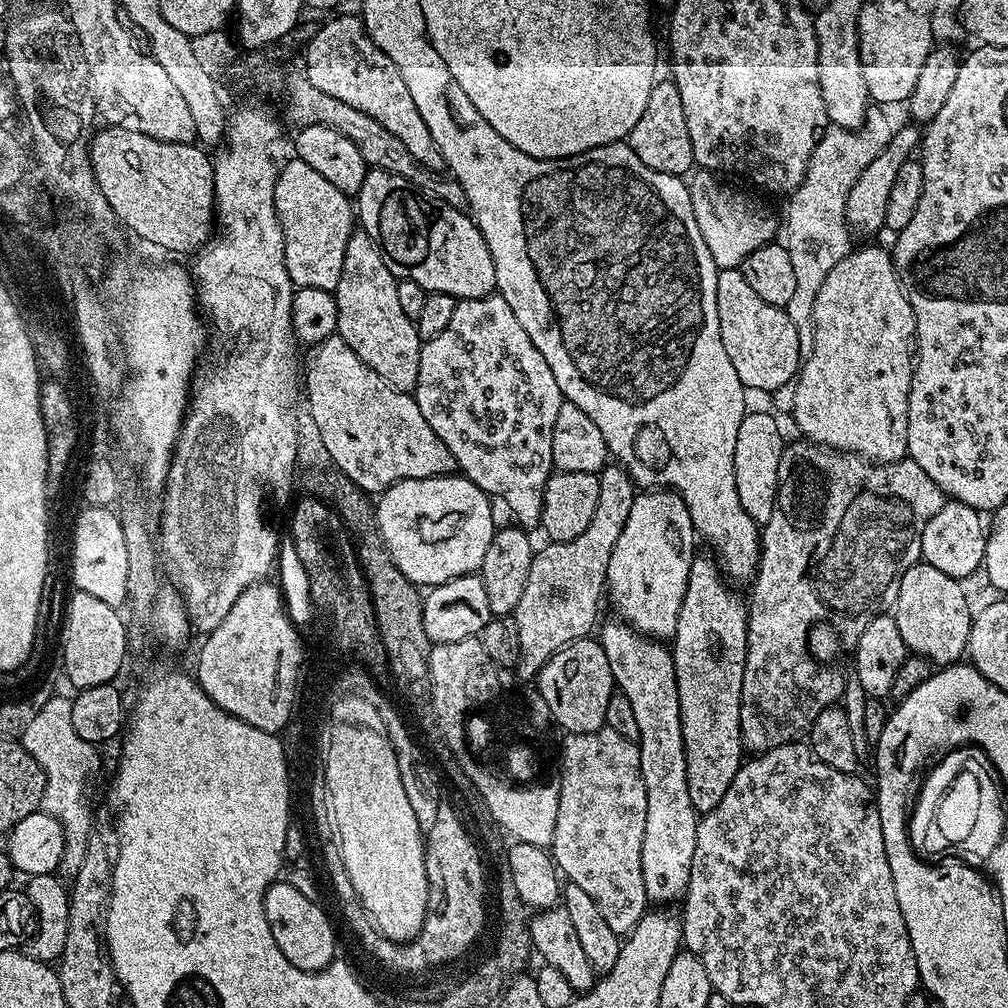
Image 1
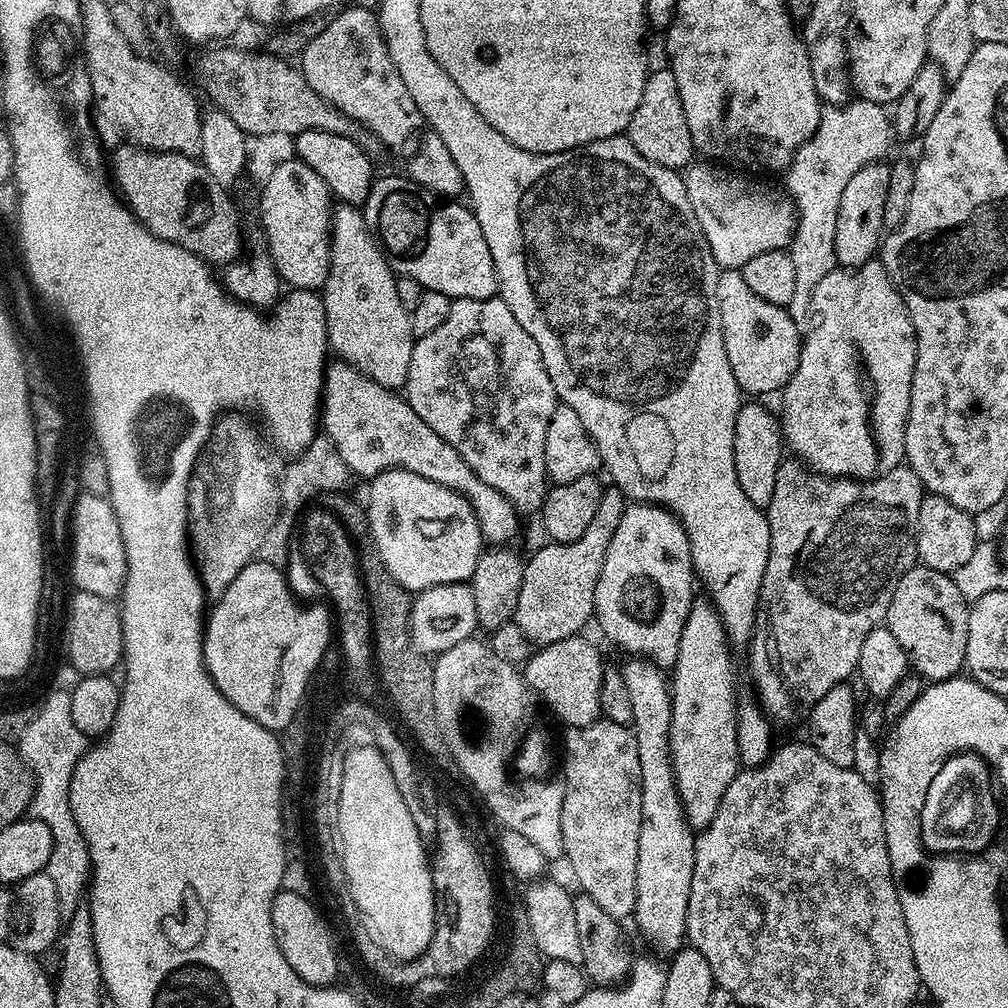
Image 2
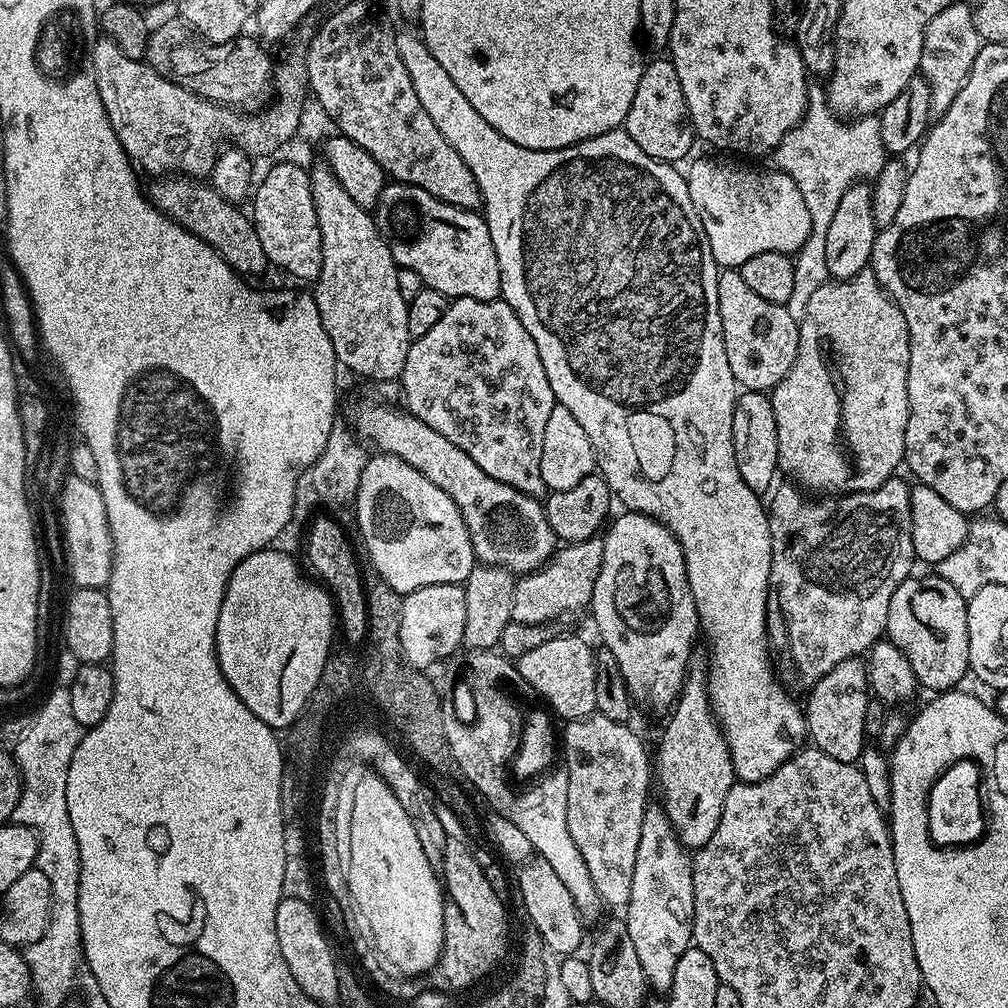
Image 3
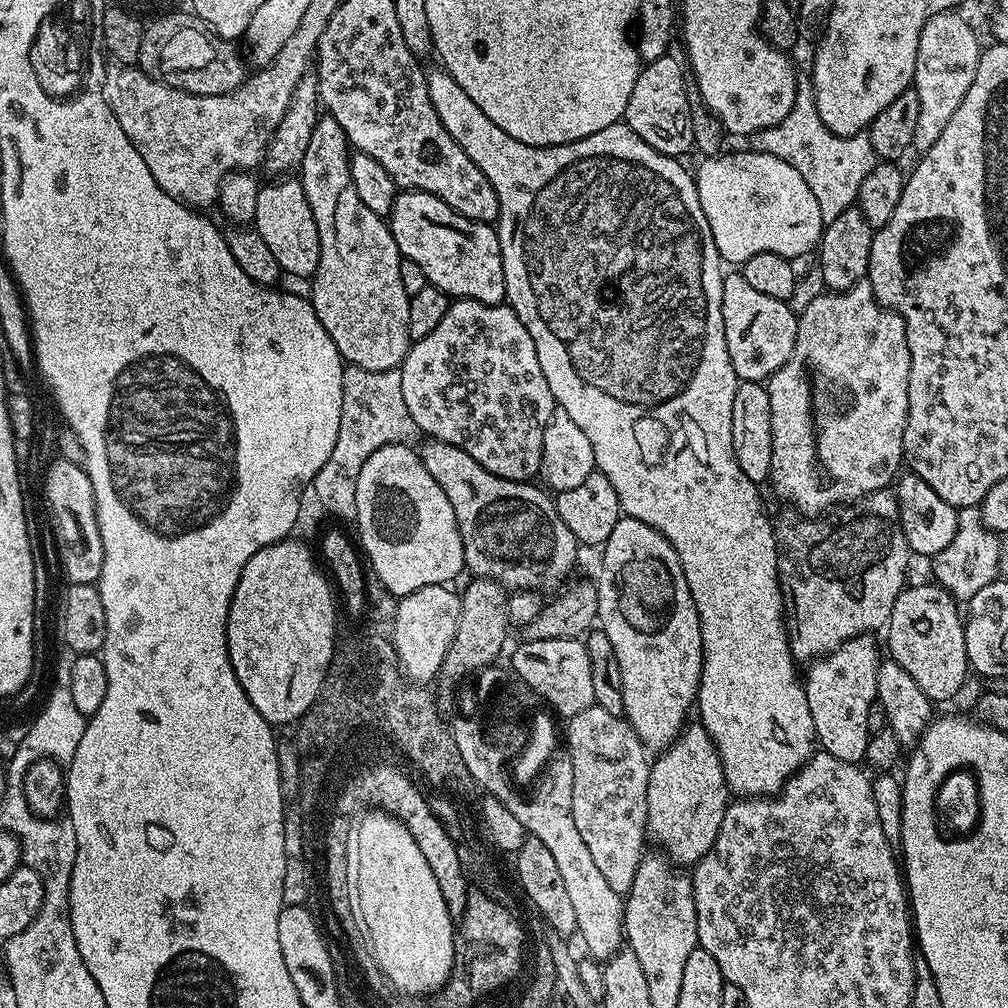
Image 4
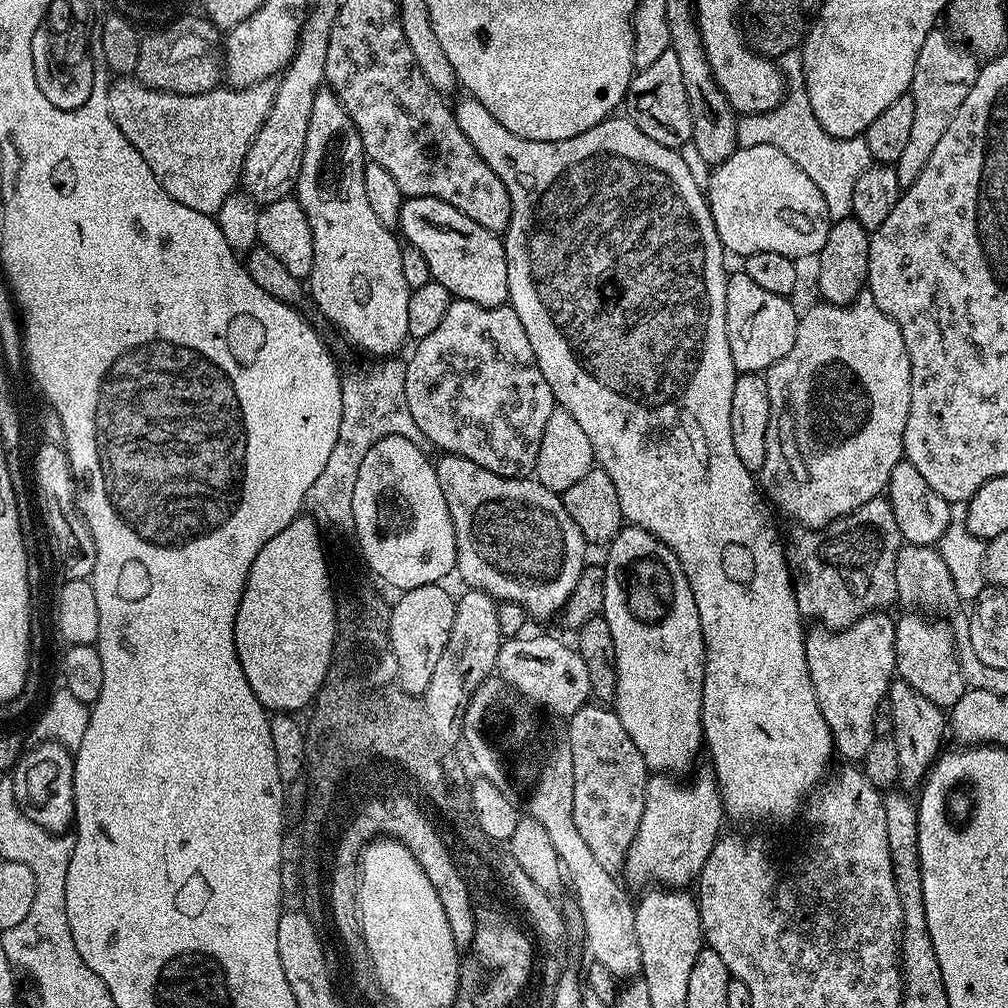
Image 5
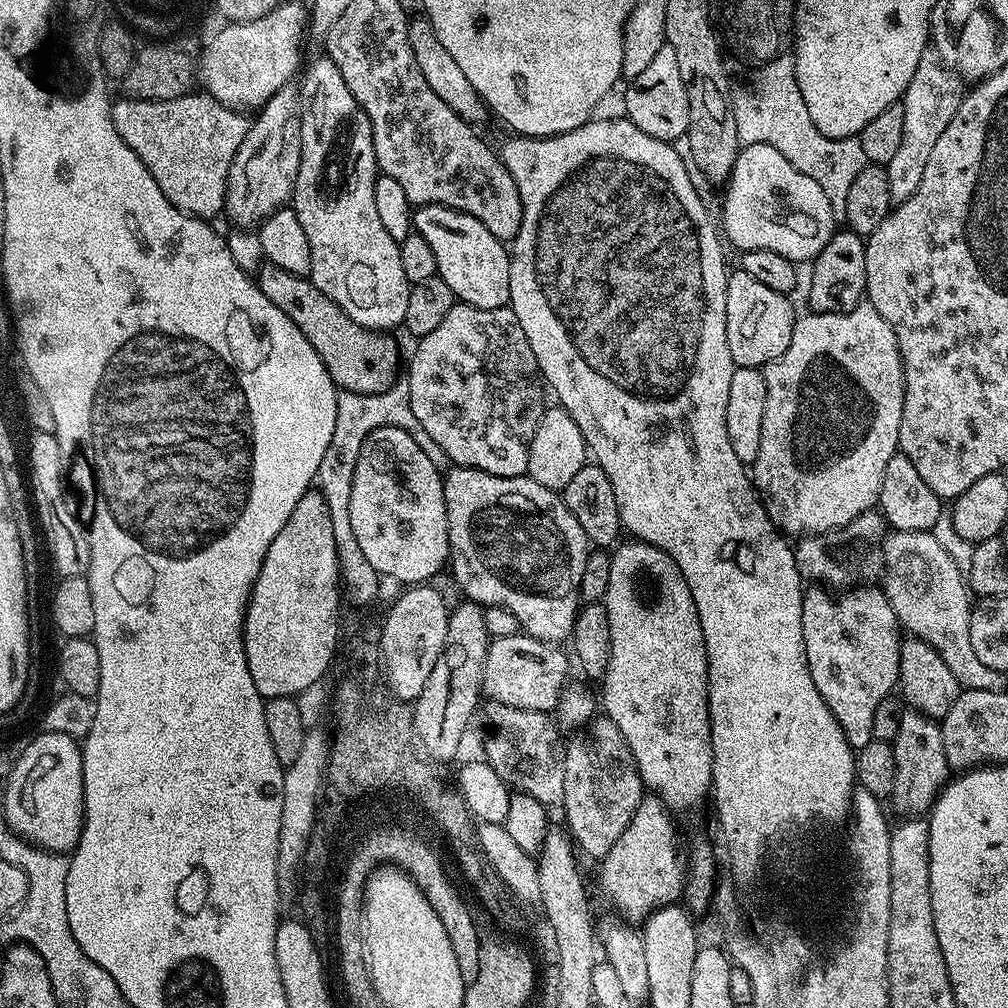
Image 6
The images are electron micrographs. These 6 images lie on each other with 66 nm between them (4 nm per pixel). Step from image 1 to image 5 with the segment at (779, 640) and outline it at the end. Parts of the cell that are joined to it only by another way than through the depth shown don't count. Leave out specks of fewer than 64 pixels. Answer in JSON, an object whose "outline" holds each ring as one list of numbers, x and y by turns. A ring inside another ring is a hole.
{"outline":[[877,498,858,506,850,514,830,522,825,528,795,529,797,532,786,540,788,572,792,576,792,589,801,617,805,621,816,620,817,625,829,630,850,626,868,612,887,609,888,603,897,599,895,586,895,562,902,545,898,522,894,522,894,510,887,498]]}

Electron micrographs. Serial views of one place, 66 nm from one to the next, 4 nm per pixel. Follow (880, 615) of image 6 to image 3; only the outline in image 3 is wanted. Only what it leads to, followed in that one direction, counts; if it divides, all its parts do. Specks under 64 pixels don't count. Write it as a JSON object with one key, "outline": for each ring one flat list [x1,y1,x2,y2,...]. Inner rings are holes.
{"outline":[[853,658,846,662,838,662,838,666,834,666,834,670,830,670,830,674,826,674,818,683,811,685,809,692,812,693,808,696,808,708,806,704,807,739,818,750,830,754,830,758,838,758,838,762,856,764,862,750,866,747,864,727,866,726,866,706,870,699,870,685,865,661]]}

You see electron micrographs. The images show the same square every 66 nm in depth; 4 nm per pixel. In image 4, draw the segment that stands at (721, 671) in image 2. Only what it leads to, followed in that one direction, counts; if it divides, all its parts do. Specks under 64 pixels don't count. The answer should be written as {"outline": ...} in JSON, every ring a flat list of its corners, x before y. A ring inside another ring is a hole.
{"outline":[[699,722,689,723,683,730,680,731,680,737,669,746,659,753,660,756,651,761,648,770,648,781,646,782,646,810,648,811,648,832,661,844,663,855,667,856,673,864,677,866,694,866,705,854,710,850,710,846,714,846,714,838,718,838,718,829,722,827,722,818,726,814,730,803,730,789,726,782,726,774,722,770,722,758,718,758,718,750,714,746,712,739,708,737,708,732,705,730,704,725]]}

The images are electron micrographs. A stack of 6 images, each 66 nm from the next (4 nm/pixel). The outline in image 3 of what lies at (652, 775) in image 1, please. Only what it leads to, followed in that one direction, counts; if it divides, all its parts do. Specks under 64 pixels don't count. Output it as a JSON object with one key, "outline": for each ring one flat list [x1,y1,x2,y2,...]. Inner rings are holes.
{"outline":[[649,803,644,810,642,818,642,838,638,838,638,854,634,854,634,882,630,882,630,898,626,905,626,923,628,925,628,933,630,939,634,941,634,951,638,954,638,962,642,962,642,970,644,977,648,979,648,987,653,993,660,992,666,994,670,990,670,986,674,982,674,969,678,967,678,958,682,958,682,954,686,954,686,950,693,943,692,939,692,919,694,918,694,882,692,881,692,861,689,849,684,847,680,841,680,836,674,830,674,826,670,822,670,818,665,814,663,807,659,803]]}

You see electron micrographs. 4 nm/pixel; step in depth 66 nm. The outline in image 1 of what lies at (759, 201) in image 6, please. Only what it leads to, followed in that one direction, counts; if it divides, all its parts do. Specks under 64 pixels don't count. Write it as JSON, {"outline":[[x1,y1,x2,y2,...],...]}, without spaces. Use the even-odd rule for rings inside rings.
{"outline":[[700,170,687,181,690,202,694,206,694,218,698,222,698,230,702,230,702,242,706,242,706,250,710,250,710,258,714,258,717,269,739,268,751,252,758,250,775,237,772,235,776,232,776,220,772,216,767,216,762,209,755,208,746,197,735,196,726,185,719,184,716,180,719,180,717,173]]}

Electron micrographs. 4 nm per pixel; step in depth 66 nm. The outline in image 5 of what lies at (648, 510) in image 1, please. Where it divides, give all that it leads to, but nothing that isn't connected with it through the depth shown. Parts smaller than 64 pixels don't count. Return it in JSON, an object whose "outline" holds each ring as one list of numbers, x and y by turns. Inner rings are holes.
{"outline":[[625,526,607,545,608,557,602,560,604,577,606,578,606,598,602,613,606,626,610,626,610,638,614,638,614,654,618,670,618,690,614,701,614,710,626,726,626,734,634,738,634,746,638,746,638,754,646,762,649,770,656,774,684,774,692,764,692,759,702,752,704,731,702,730,702,686,704,685,704,639,702,638,702,622,698,614,698,606,694,606,694,594,690,590,690,582,686,582,686,574,682,574,682,566,678,558,658,538,654,538,646,530]]}

